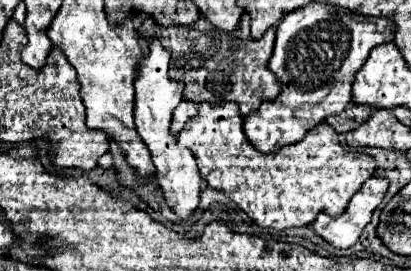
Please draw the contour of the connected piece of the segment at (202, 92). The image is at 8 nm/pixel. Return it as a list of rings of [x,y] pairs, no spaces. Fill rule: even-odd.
[[[249,16],[245,18],[247,20],[241,22],[239,32],[235,34],[219,32],[217,28],[211,28],[211,24],[207,24],[207,20],[203,18],[199,18],[191,26],[173,26],[173,28],[159,28],[151,18],[145,18],[139,28],[139,36],[149,40],[153,32],[153,38],[159,40],[165,50],[171,52],[169,76],[171,80],[185,84],[183,100],[209,102],[211,106],[215,106],[215,100],[235,102],[239,104],[241,116],[247,116],[249,112],[257,110],[261,102],[275,100],[281,86],[275,80],[275,76],[267,72],[267,60],[271,56],[271,48],[275,42],[275,28],[269,28],[259,40],[251,40]],[[225,36],[231,36],[233,40],[231,48],[223,48]]]

